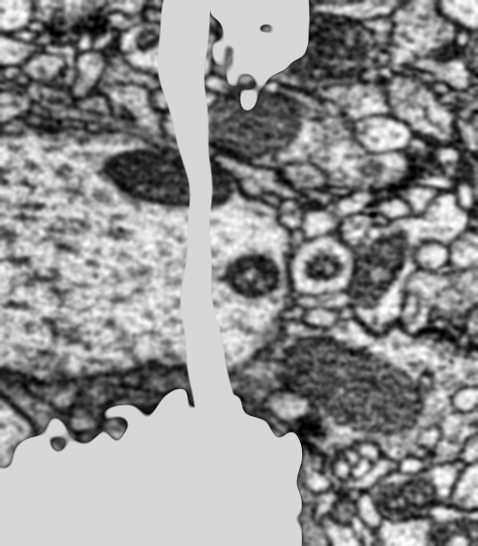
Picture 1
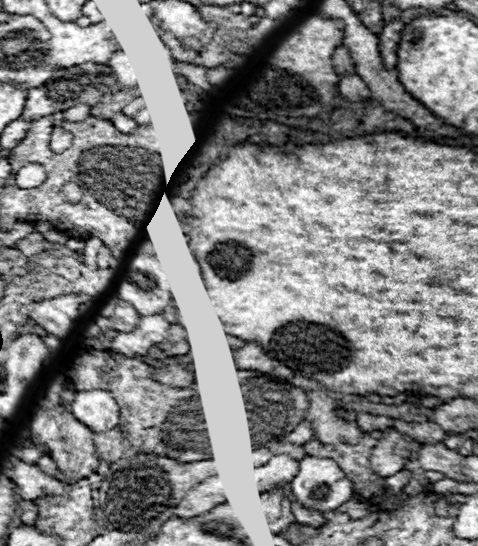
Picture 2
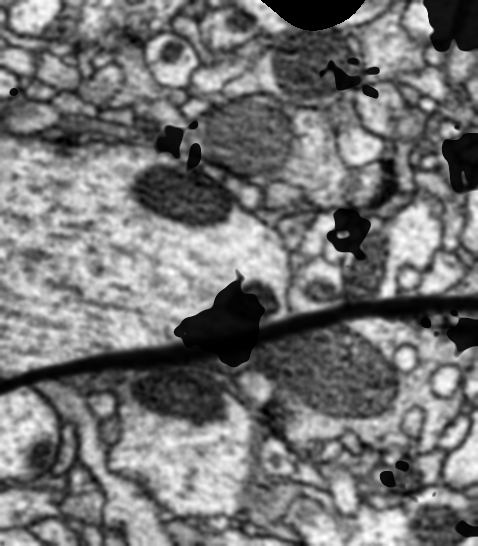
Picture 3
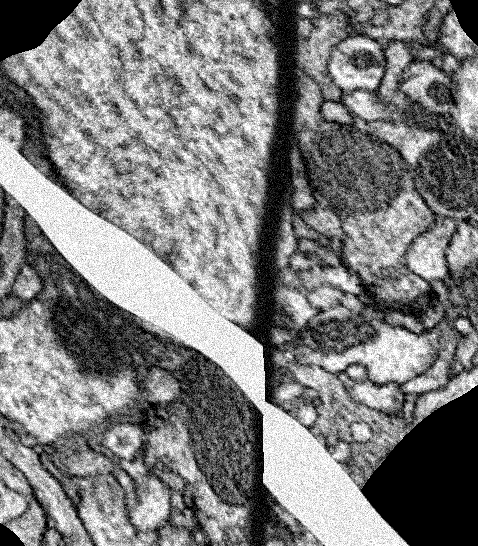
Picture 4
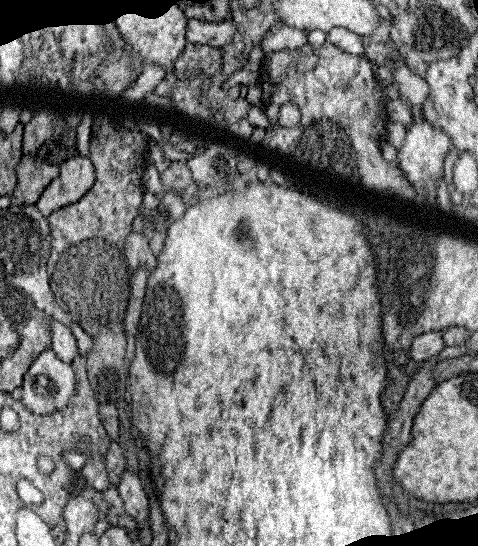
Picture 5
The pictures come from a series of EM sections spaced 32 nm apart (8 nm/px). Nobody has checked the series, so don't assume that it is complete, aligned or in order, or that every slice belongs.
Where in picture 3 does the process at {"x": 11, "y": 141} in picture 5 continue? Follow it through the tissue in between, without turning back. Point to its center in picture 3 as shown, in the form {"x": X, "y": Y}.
{"x": 386, "y": 48}

